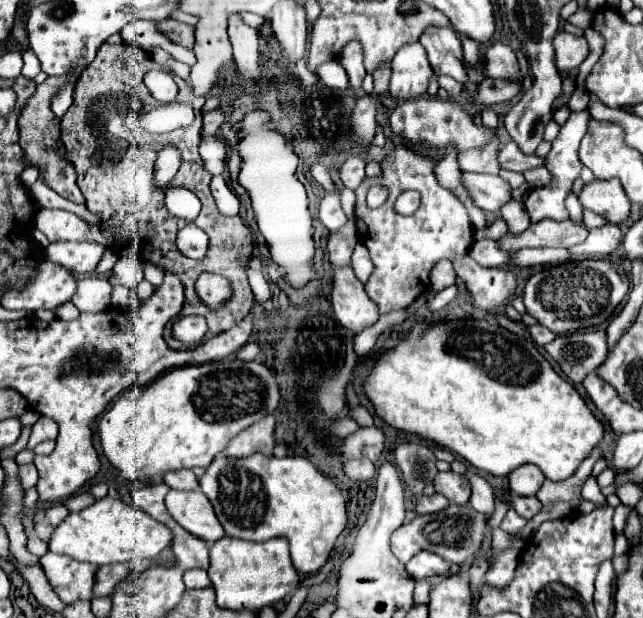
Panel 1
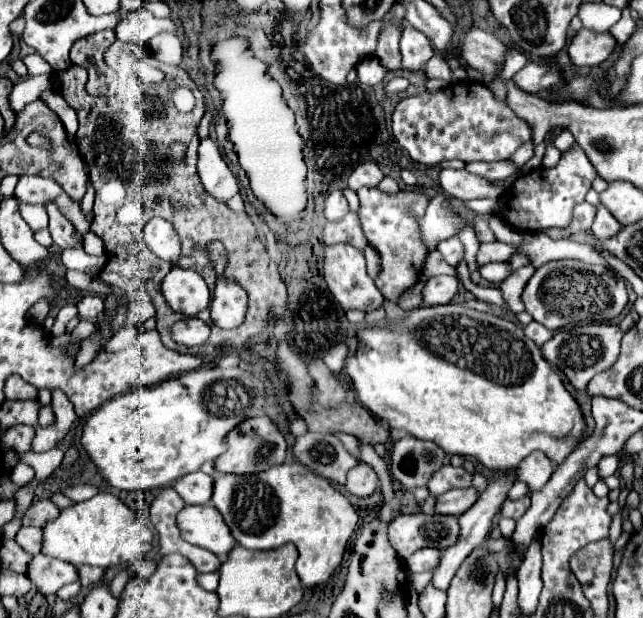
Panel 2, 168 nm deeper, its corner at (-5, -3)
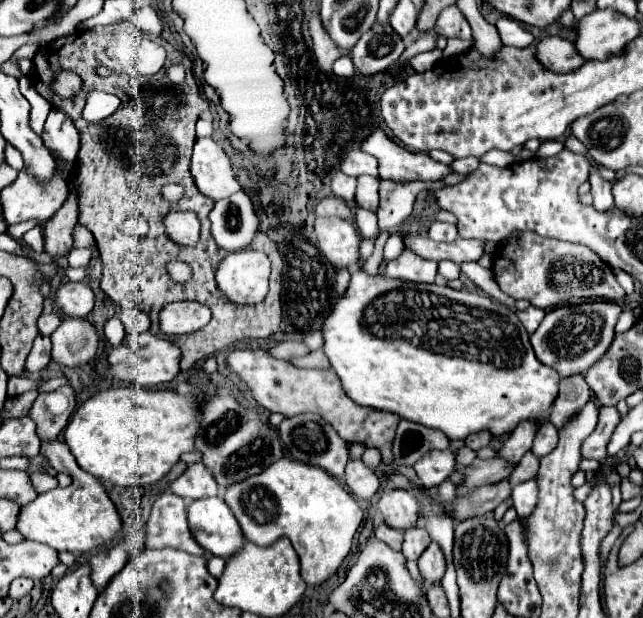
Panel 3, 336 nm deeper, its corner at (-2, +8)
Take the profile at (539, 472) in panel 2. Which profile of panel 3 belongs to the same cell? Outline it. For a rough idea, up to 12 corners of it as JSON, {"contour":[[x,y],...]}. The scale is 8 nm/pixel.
{"contour":[[552,423],[536,431],[530,451],[540,457],[552,453],[558,431]]}

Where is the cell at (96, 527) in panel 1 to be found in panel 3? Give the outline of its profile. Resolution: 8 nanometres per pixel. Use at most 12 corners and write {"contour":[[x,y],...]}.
{"contour":[[64,441],[42,443],[74,481],[22,507],[16,529],[56,551],[90,553],[120,533],[102,483]]}

